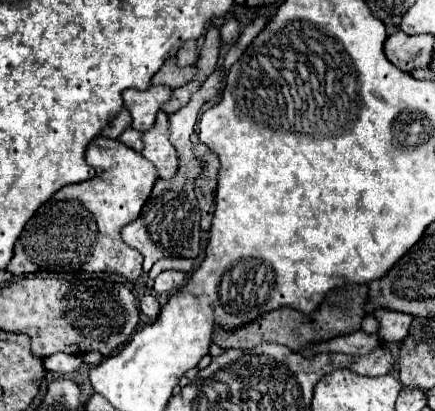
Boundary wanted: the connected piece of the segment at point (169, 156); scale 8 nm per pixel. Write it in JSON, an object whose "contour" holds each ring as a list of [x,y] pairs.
{"contour":[[[158,111],[156,123],[150,131],[144,133],[144,151],[142,155],[152,161],[162,179],[172,179],[178,171],[178,153],[170,143],[170,121],[168,113]]]}

